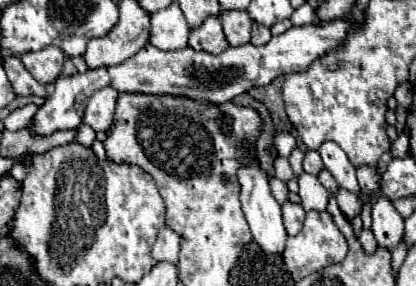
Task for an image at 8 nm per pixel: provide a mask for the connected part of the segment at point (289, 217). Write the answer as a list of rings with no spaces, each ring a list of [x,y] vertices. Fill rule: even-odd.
[[[287,200],[287,202],[281,206],[281,210],[283,210],[283,222],[285,222],[287,234],[289,234],[289,236],[295,236],[295,234],[301,230],[303,220],[305,220],[305,210],[303,210],[303,206],[301,206],[301,204],[293,204],[293,202]]]

